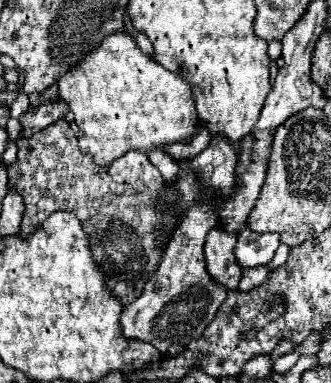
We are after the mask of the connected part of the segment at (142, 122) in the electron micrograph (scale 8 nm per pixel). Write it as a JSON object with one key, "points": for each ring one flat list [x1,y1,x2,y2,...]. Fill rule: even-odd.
{"points":[[127,32,111,34,75,70,59,78,59,96,79,126,81,152,107,166,129,150,153,152,169,144,189,142,199,128,199,116,189,84,143,54]]}

